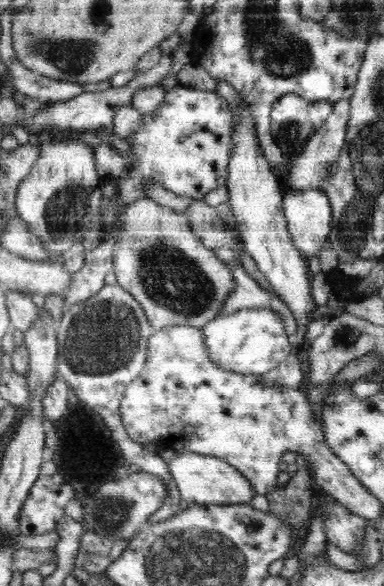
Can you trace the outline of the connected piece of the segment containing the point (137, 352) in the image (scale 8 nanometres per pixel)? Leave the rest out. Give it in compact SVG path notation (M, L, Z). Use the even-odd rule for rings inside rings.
M119 283L104 284L101 290L87 300L67 307L57 322L58 356L56 369L83 404L92 408L94 414L105 420L113 439L117 440L123 456L133 469L153 473L167 487L165 502L146 520L155 524L177 514L180 492L169 472L166 458L147 452L140 444L129 438L121 420L120 404L129 383L144 369L148 352L148 338L154 333L146 314L134 296Z

